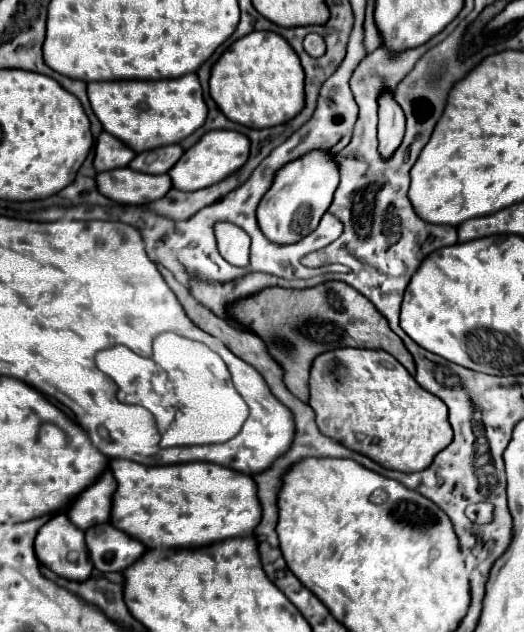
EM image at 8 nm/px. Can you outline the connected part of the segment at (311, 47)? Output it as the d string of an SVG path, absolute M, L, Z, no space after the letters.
M309 33L303 41L303 47L305 51L311 55L311 57L321 57L325 53L325 39L319 37L317 33Z

